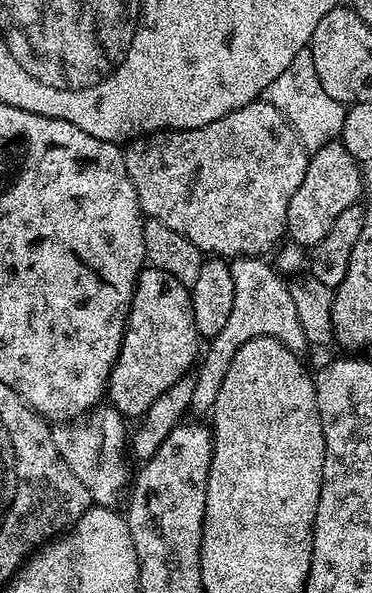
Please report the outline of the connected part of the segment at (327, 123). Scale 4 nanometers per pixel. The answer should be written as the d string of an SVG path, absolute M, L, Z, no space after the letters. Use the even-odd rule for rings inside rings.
M312 47L299 50L295 54L294 61L287 66L287 69L267 86L263 98L285 116L306 151L317 151L340 135L347 110L337 99L331 98L319 82L318 74L315 73Z

